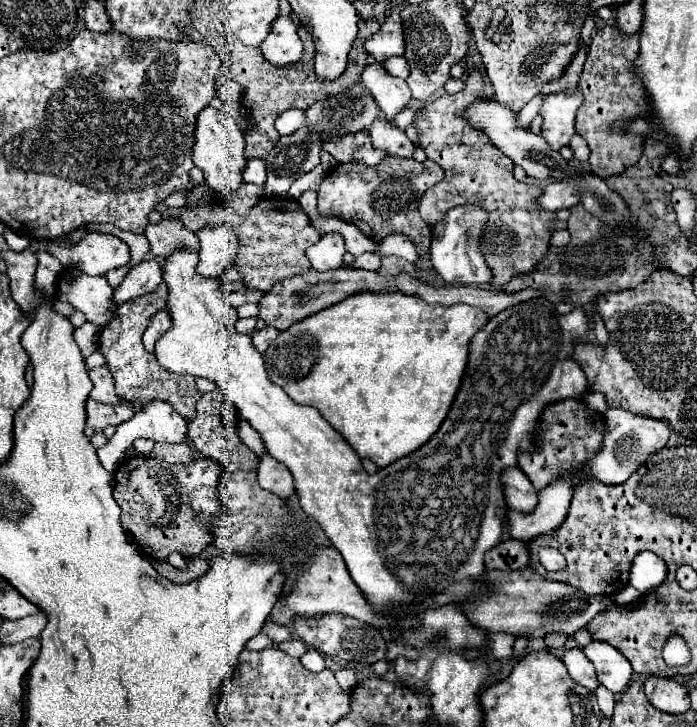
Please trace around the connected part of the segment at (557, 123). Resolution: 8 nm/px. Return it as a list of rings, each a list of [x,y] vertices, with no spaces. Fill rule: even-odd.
[[[579,91],[575,93],[559,93],[549,95],[539,109],[543,115],[543,139],[551,145],[551,149],[559,151],[561,147],[569,145],[571,135],[575,133],[575,115],[583,101]]]

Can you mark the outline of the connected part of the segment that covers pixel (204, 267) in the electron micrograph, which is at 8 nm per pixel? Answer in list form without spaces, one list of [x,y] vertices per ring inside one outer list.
[[[203,227],[199,233],[199,263],[197,273],[207,279],[221,277],[233,263],[237,253],[237,235],[231,227]]]

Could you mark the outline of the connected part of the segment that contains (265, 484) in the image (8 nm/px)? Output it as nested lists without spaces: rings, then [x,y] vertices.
[[[265,455],[259,459],[257,479],[263,489],[279,495],[281,499],[289,499],[291,495],[297,493],[295,485],[293,485],[295,483],[293,475],[287,471],[287,467],[283,463],[273,459],[271,455]]]

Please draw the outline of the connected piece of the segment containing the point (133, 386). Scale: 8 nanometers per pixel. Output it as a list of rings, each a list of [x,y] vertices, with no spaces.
[[[163,281],[152,293],[123,303],[117,311],[117,317],[101,329],[99,351],[107,359],[107,367],[115,379],[115,389],[121,399],[133,401],[135,405],[147,405],[153,399],[161,399],[165,403],[171,403],[171,407],[177,413],[181,413],[183,419],[191,421],[195,417],[197,399],[201,397],[201,393],[197,391],[197,385],[195,385],[195,377],[177,375],[177,373],[163,369],[157,363],[155,355],[147,353],[147,349],[143,347],[143,341],[141,341],[151,315],[157,313],[159,309],[165,308],[167,297],[168,287]]]

